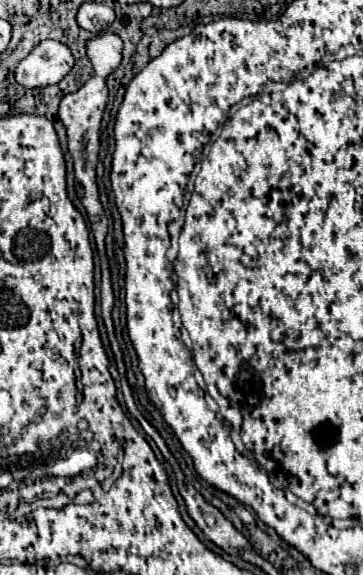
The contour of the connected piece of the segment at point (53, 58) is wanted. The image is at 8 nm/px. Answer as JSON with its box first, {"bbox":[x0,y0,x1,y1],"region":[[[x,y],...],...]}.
{"bbox":[16,39,74,87],"region":[[[56,39],[40,41],[16,67],[16,81],[22,87],[56,85],[72,69],[74,57],[68,45]]]}

